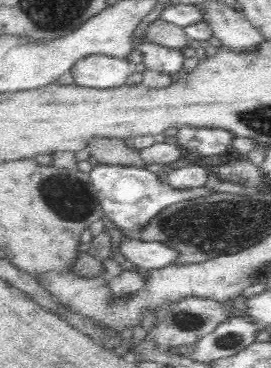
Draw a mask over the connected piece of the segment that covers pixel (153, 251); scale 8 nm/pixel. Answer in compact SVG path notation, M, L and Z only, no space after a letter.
M123 238L122 243L119 244L119 252L127 262L148 272L170 266L179 258L179 253L165 244L130 238Z

